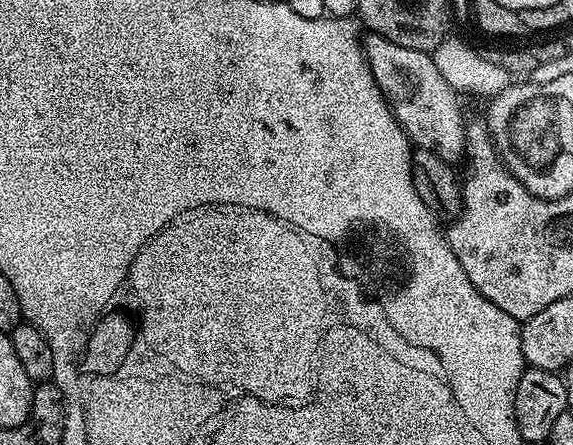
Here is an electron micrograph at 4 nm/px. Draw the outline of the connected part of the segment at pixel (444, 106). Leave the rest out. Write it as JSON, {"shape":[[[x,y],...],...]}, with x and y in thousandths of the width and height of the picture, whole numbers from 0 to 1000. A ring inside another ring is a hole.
{"shape":[[[660,81],[642,88],[637,94],[640,142],[712,312],[729,335],[770,351],[770,360],[789,369],[806,366],[815,344],[818,283],[808,276],[803,213],[784,189],[784,180],[777,180],[757,128],[742,112],[700,108],[700,99],[686,99],[686,90]]]}

